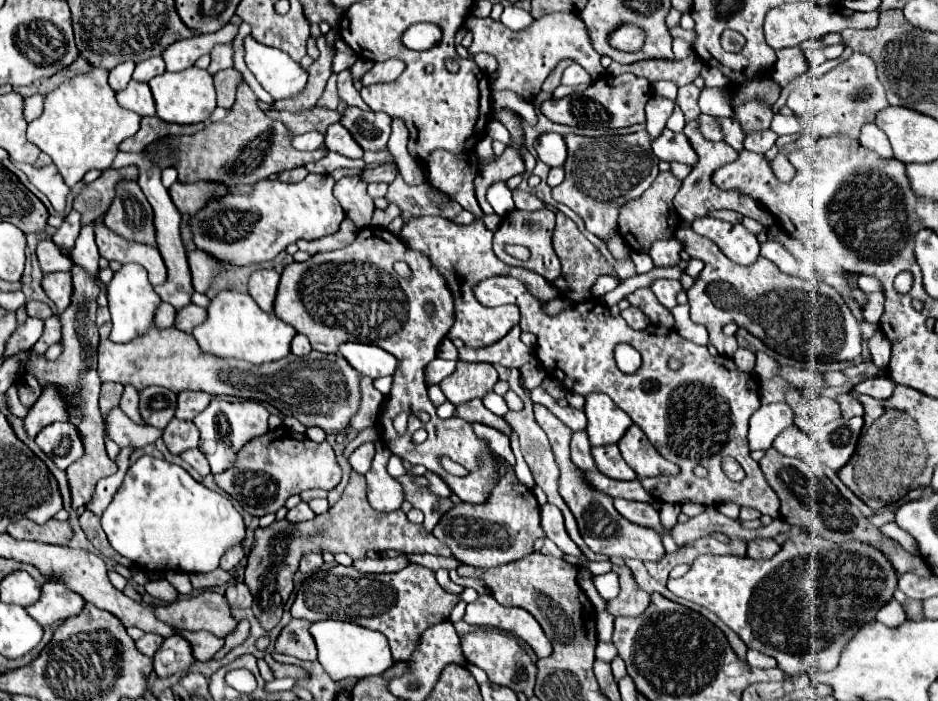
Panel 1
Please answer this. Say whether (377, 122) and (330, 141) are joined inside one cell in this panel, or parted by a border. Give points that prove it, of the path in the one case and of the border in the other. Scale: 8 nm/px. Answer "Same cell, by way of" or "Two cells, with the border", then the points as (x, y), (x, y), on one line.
Two cells, with the border (339, 122), (343, 127), (347, 128), (353, 139), (364, 149), (364, 152)

